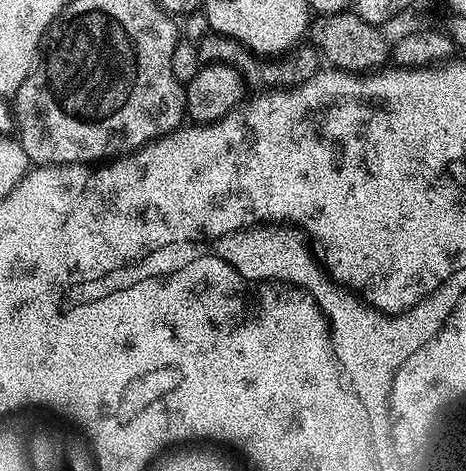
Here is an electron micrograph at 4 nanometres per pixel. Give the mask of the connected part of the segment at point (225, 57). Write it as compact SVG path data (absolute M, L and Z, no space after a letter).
M208 33L204 40L199 40L196 52L201 64L221 63L232 66L244 78L249 88L260 93L283 91L285 87L302 85L310 77L314 77L322 69L322 56L315 46L297 46L295 49L276 58L255 55L246 45L234 41L225 35Z

